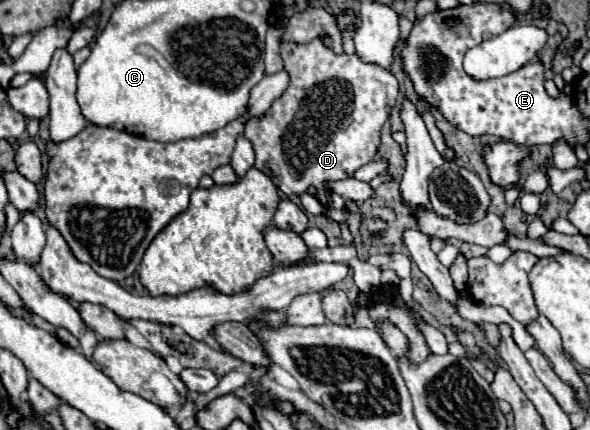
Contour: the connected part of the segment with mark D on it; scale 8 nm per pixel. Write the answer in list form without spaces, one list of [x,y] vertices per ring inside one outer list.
[[[321,37],[305,45],[283,43],[281,57],[291,83],[263,115],[247,121],[245,137],[255,147],[255,167],[269,173],[287,197],[303,195],[313,185],[325,203],[327,181],[351,177],[377,153],[381,127],[397,101],[399,85],[387,69],[365,63],[357,53],[337,55]]]

